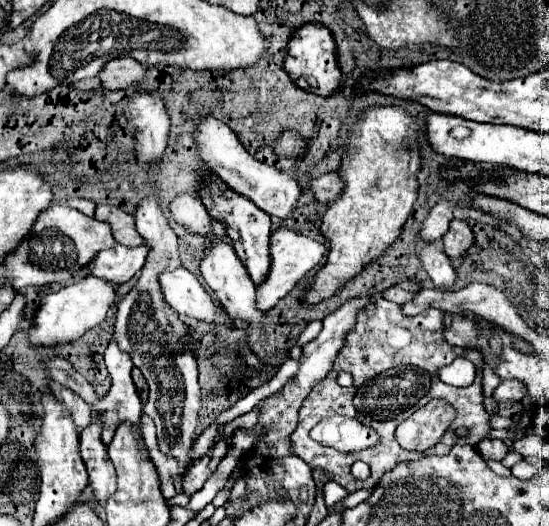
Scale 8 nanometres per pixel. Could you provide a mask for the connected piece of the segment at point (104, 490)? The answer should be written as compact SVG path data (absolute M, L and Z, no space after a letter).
M90 407L90 411L92 411L92 421L88 427L82 429L80 453L90 475L90 485L94 489L94 495L100 503L104 503L116 489L116 473L106 455L106 447L102 445L102 439L100 439L102 423L96 415L96 409Z

